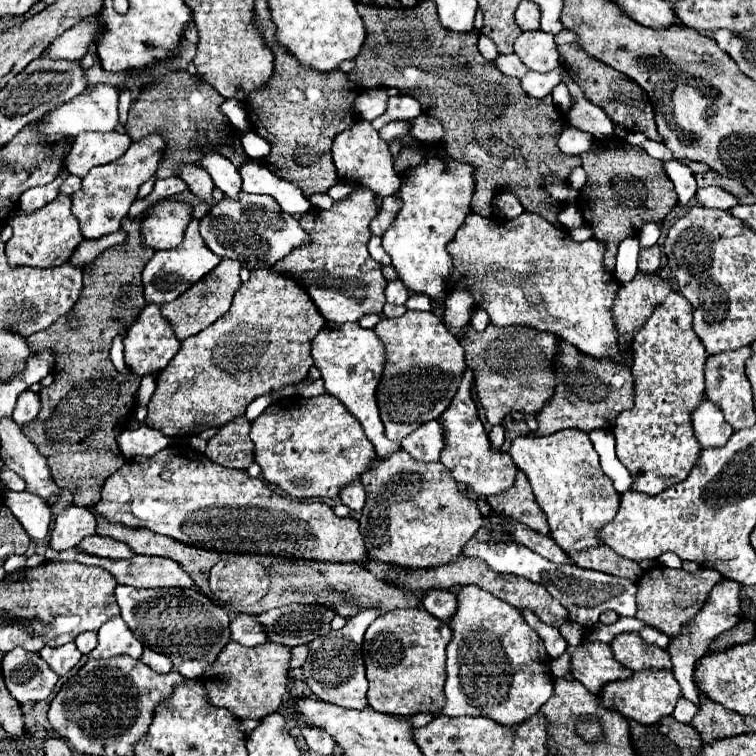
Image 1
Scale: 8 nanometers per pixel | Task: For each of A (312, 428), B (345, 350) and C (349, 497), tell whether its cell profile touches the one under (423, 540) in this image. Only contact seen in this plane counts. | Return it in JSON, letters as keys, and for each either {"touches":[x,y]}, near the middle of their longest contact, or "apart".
{"A":{"touches":[369,469]},"B":{"touches":[391,453]},"C":{"touches":[365,493]}}

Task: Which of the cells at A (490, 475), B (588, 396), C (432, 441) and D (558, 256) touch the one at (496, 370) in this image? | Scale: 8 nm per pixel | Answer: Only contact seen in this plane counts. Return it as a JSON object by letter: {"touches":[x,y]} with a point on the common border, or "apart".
{"A":{"touches":[473,372]},"B":{"touches":[555,378]},"C":"apart","D":{"touches":[528,327]}}

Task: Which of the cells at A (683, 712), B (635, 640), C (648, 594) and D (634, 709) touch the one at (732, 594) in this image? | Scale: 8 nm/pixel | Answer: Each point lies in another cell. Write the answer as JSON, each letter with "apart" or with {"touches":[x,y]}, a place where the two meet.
{"A":{"touches":[690,701]},"B":{"touches":[670,657]},"C":{"touches":[698,612]},"D":{"touches":[677,682]}}

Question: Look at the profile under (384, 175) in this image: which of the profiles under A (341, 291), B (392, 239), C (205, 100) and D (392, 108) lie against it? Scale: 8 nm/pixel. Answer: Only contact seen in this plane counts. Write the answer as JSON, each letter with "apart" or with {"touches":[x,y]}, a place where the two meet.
{"A":{"touches":[367,188]},"B":{"touches":[382,139]},"C":"apart","D":{"touches":[374,126]}}

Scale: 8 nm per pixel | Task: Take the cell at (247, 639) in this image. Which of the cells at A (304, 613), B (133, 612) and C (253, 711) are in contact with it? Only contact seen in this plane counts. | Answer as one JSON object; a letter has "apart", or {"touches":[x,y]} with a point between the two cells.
{"A":{"touches":[261,627]},"B":{"touches":[229,631]},"C":{"touches":[247,646]}}

